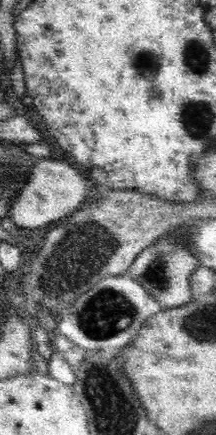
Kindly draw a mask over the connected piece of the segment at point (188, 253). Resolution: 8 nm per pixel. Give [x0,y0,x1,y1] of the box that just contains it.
[127,222,200,309]

